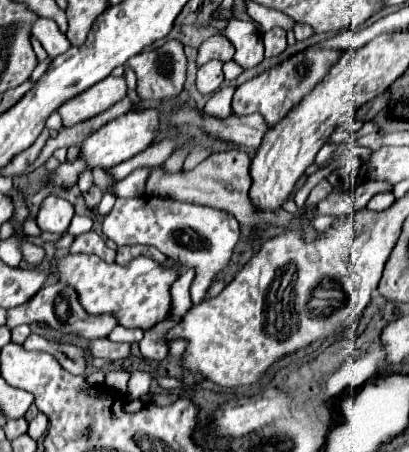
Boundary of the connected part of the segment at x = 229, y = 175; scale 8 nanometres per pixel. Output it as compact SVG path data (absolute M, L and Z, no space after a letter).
M228 150L228 152L218 152L212 154L210 158L202 160L194 170L190 172L176 172L176 174L166 174L160 166L152 170L152 176L146 184L146 194L150 196L162 196L162 198L174 198L180 202L190 202L190 204L200 204L200 206L210 206L210 208L218 208L224 210L228 214L232 214L242 226L260 226L260 224L270 224L276 228L284 228L288 232L296 230L302 234L302 240L312 242L320 236L320 232L316 228L312 228L310 218L304 218L312 208L300 208L296 214L290 214L286 210L278 210L278 212L266 212L256 208L250 202L248 190L250 190L250 156L242 150Z

